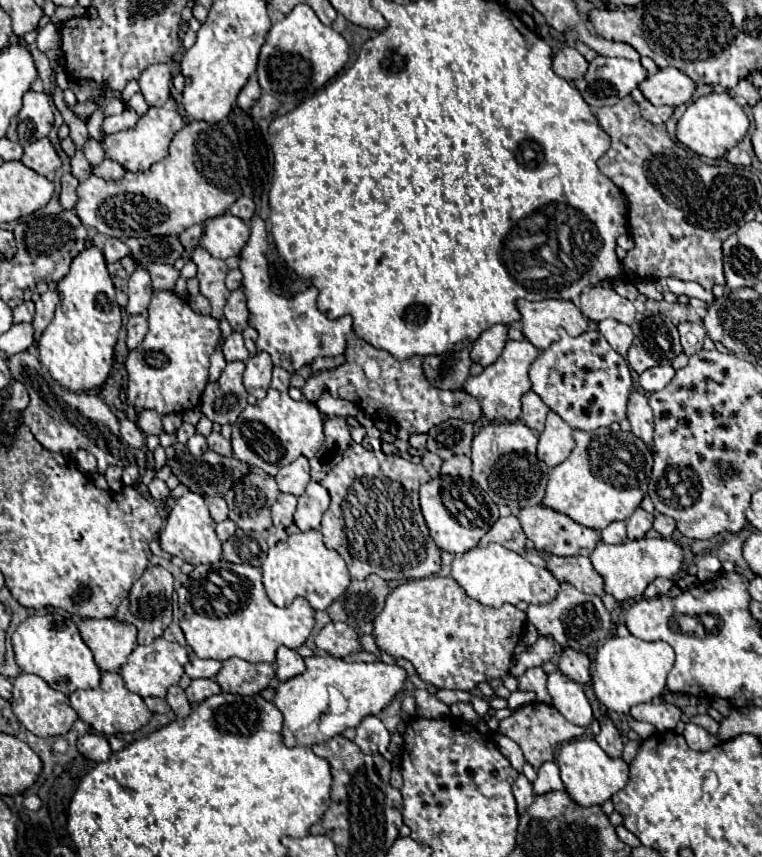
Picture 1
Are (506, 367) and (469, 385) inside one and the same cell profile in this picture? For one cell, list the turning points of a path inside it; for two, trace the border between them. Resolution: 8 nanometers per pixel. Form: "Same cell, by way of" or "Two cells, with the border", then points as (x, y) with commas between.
Same cell, by way of (497, 389)

